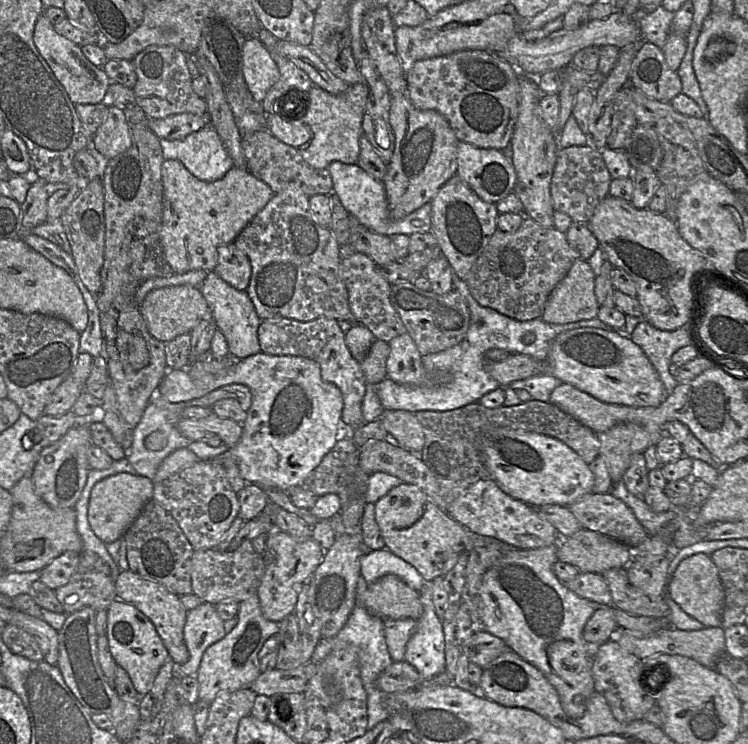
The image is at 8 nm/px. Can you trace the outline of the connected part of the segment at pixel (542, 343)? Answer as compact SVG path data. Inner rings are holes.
M453 271L451 276L453 289L464 298L469 308L469 328L464 339L457 345L440 352L421 355L422 363L426 370L445 371L451 375L451 380L440 386L424 386L399 384L389 378L385 378L375 385L383 410L404 410L412 413L426 410L447 411L477 402L484 394L501 387L499 382L492 378L484 369L485 353L489 349L503 349L510 354L523 354L547 363L548 352L553 340L560 333L570 329L594 327L607 331L616 331L623 336L630 337L624 331L624 328L613 329L597 317L567 324L547 323L541 317L529 321L519 321L507 317L491 308L478 304L471 295L465 281L461 280ZM527 332L533 333L535 336L535 340L528 345L522 342L522 337Z

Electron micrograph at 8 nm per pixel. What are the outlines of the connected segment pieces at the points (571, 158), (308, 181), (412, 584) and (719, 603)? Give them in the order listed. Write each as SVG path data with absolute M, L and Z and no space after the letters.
M592 144L558 149L550 183L554 211L567 214L572 221L588 223L596 207L609 195L611 180L600 150Z
M267 129L243 134L241 147L246 160L246 169L255 178L267 184L274 194L290 182L295 183L308 197L333 193L333 183L327 168L311 167L295 148L279 141Z
M386 549L365 551L359 563L360 575L368 584L384 575L393 574L410 588L419 591L425 581L413 566Z
M697 553L683 559L667 583L666 591L685 613L705 627L721 627L725 590L709 555Z

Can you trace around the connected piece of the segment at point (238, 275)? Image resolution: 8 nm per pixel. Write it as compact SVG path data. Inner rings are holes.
M231 242L218 247L214 272L233 288L244 291L249 284L251 265L248 257Z

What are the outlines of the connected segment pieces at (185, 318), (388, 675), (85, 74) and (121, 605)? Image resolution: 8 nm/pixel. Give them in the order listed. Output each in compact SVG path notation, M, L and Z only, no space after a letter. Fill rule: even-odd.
M188 285L153 289L139 304L139 311L148 333L158 341L169 342L175 337L190 333L200 322L212 320L212 312L198 288Z
M392 662L378 676L376 685L385 693L403 692L418 686L422 679L408 662Z
M43 14L36 21L33 41L74 105L107 102L107 91L112 83L104 70L84 56L81 46L58 34L53 24Z
M116 598L107 609L106 636L113 659L127 672L134 688L143 696L151 689L163 664L171 659L153 623L133 605Z

